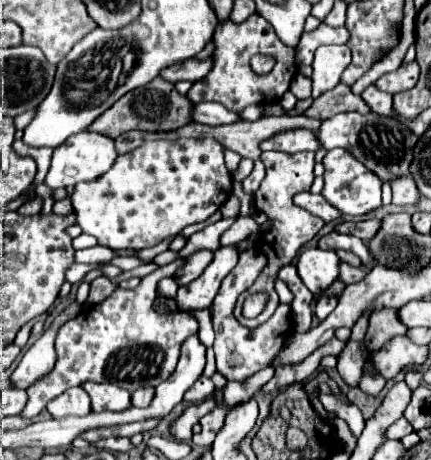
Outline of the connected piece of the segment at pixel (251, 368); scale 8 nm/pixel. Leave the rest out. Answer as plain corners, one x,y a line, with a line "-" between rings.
256,248
244,250
240,254
240,260
234,266
234,270
222,280
222,286
214,298
212,322
214,322
214,332
216,332
216,340
214,340
216,368
228,380
246,380
250,374
270,366
270,362
274,362
274,358
278,356
278,350
282,350
282,346
286,344
290,332
294,332
292,308
288,304
278,304
276,312
270,316
270,320
256,326
254,330
242,326
234,318
234,306
236,306
238,296
254,284
256,276
264,270
264,266
266,266
266,256
260,250
256,250

